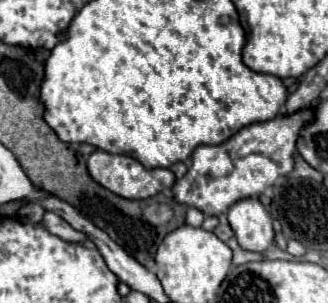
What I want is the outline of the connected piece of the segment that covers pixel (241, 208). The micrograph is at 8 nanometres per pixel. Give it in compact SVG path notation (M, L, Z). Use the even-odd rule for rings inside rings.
M243 199L229 209L229 225L245 251L267 251L273 245L273 219L259 199Z

